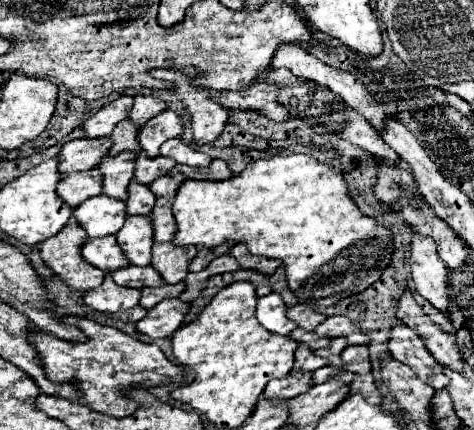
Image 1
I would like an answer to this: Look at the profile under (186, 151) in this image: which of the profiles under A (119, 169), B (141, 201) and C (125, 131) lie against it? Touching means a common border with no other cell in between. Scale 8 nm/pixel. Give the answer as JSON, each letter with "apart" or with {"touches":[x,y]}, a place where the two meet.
{"A":"apart","B":"apart","C":"apart"}

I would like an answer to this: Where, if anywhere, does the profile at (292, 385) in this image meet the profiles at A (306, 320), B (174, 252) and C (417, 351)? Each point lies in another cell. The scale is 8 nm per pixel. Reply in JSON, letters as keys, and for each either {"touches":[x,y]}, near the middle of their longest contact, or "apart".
{"A":"apart","B":"apart","C":"apart"}

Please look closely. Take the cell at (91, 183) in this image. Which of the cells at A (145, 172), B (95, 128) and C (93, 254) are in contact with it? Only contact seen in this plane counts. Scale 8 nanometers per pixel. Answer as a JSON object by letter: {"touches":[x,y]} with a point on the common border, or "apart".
{"A":"apart","B":"apart","C":"apart"}

